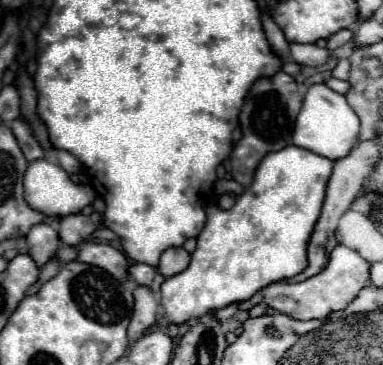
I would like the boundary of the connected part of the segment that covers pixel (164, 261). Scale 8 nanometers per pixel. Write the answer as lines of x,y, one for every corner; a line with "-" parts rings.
173,247
161,255
157,269
163,277
173,277
173,275
179,275
181,271
185,271
189,261
191,261
191,255
183,247

